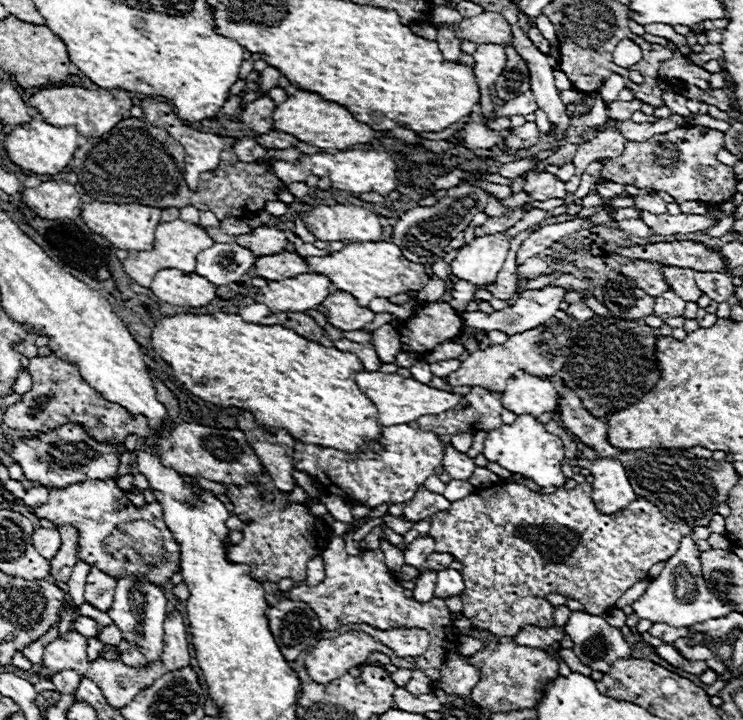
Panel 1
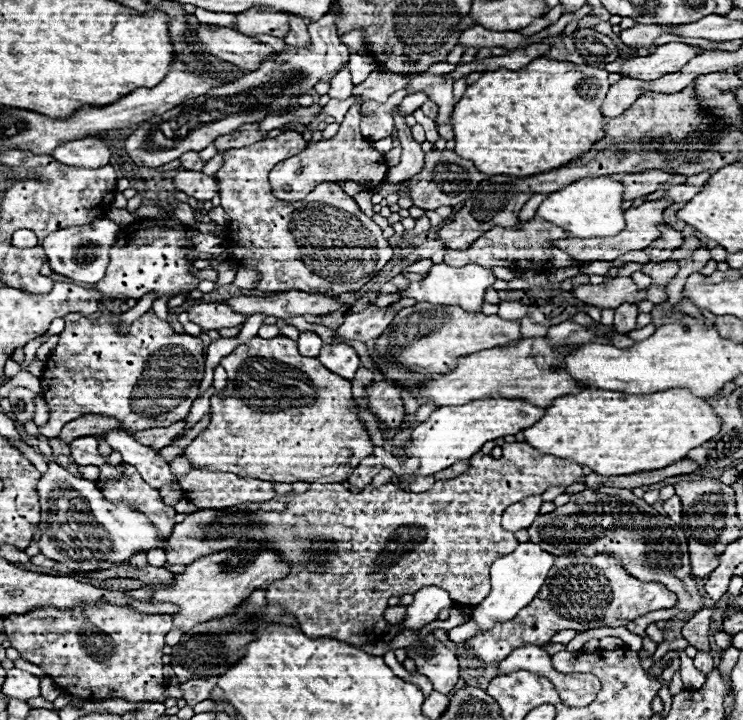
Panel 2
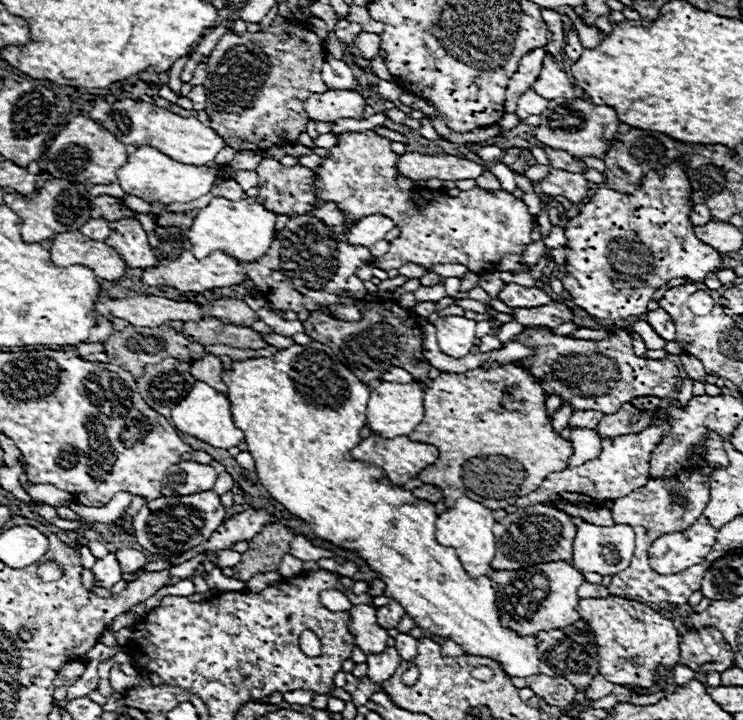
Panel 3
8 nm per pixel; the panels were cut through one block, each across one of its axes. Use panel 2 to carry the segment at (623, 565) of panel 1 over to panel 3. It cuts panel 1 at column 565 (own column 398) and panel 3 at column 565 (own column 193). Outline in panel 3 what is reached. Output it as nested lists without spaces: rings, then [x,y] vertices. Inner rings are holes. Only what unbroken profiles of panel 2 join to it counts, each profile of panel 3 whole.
[[[534,504],[528,508],[518,508],[500,522],[494,524],[496,536],[496,556],[492,560],[494,570],[520,570],[526,566],[542,562],[570,562],[572,564],[572,542],[576,536],[576,526],[570,516],[562,510],[556,510],[550,504]]]

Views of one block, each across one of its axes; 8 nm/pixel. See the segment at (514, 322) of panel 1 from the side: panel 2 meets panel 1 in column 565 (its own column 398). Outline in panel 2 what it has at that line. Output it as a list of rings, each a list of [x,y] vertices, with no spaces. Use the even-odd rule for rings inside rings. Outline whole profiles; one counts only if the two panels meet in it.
[[[444,262],[434,264],[424,280],[412,282],[406,290],[398,290],[400,298],[414,298],[416,302],[430,302],[436,306],[458,306],[468,312],[480,312],[484,304],[484,292],[494,284],[494,274],[490,268],[482,268],[476,264],[466,264],[460,268],[448,266]]]

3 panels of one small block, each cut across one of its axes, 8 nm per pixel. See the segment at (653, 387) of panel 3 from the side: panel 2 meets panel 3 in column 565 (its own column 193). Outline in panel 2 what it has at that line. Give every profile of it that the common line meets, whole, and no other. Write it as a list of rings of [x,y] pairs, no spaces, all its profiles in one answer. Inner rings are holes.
[[[152,310],[132,322],[128,336],[120,336],[116,332],[116,322],[112,316],[98,318],[98,322],[86,317],[75,324],[68,322],[67,328],[60,332],[60,342],[50,354],[40,376],[42,396],[50,404],[50,420],[40,428],[40,434],[56,438],[66,422],[84,414],[116,418],[120,426],[130,432],[170,426],[188,416],[192,402],[198,398],[198,384],[202,376],[202,340],[190,334],[174,332],[172,326],[166,320],[160,320]]]

